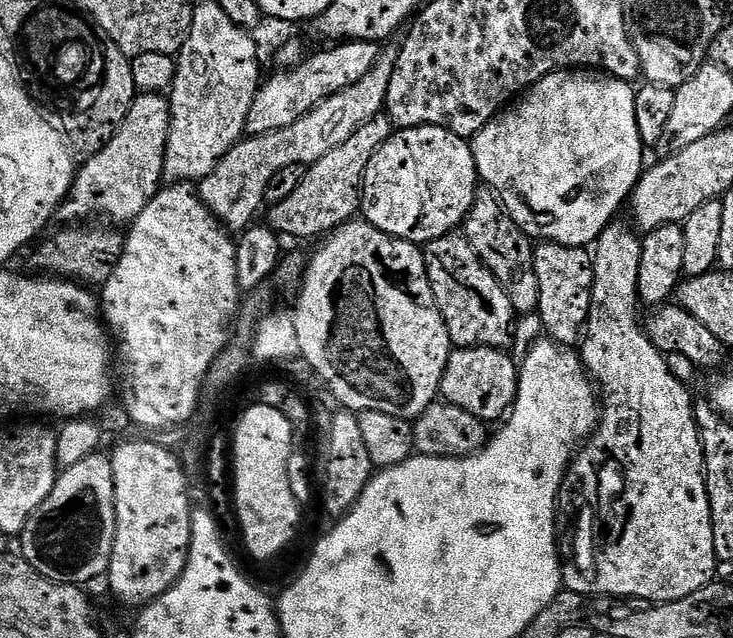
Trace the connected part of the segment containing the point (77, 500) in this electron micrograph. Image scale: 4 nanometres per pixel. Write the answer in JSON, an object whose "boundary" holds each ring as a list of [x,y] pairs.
{"boundary":[[[97,454],[90,458],[82,458],[75,466],[63,469],[56,477],[54,490],[38,506],[38,510],[26,522],[23,532],[18,537],[22,558],[38,574],[56,584],[74,584],[88,586],[91,580],[96,580],[107,573],[112,561],[114,538],[116,537],[116,503],[114,502],[114,470],[112,461],[107,455]]]}

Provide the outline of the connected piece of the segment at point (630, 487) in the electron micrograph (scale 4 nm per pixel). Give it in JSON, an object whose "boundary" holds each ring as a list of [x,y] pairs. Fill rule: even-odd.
{"boundary":[[[613,222],[604,229],[599,240],[594,245],[594,286],[592,287],[592,305],[588,311],[586,335],[583,337],[584,352],[582,359],[584,367],[590,373],[593,381],[605,384],[608,388],[620,388],[620,396],[624,401],[620,404],[616,416],[620,420],[633,420],[636,424],[615,424],[605,419],[603,424],[594,432],[591,438],[577,451],[564,478],[564,488],[558,501],[563,509],[558,520],[560,558],[562,561],[562,584],[567,591],[577,592],[580,596],[629,596],[632,600],[648,600],[649,605],[669,604],[675,600],[686,598],[698,590],[708,587],[716,576],[716,547],[714,546],[714,526],[712,525],[712,503],[708,497],[708,478],[706,475],[706,453],[704,442],[700,435],[700,425],[696,423],[694,399],[688,393],[688,388],[668,369],[665,353],[659,352],[650,342],[647,331],[642,327],[642,320],[636,317],[638,309],[638,270],[640,269],[641,237],[631,227]]]}

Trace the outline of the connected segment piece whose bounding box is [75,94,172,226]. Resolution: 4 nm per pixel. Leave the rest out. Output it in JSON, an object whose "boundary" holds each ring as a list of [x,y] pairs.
{"boundary":[[[137,95],[110,143],[79,165],[75,183],[88,187],[88,196],[96,203],[97,210],[114,223],[131,225],[160,191],[171,121],[172,109],[163,95]]]}

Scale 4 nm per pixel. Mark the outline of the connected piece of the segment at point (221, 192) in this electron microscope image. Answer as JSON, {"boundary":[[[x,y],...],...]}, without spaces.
{"boundary":[[[347,88],[324,100],[290,126],[279,128],[277,132],[241,139],[224,155],[220,165],[205,180],[199,181],[200,199],[225,228],[236,234],[243,233],[255,221],[252,219],[260,204],[265,203],[268,184],[278,170],[295,164],[310,166],[318,162],[330,154],[330,150],[346,142],[346,138],[350,138],[350,134],[357,132],[367,120],[381,115],[385,111],[387,98],[388,92],[351,92]]]}

